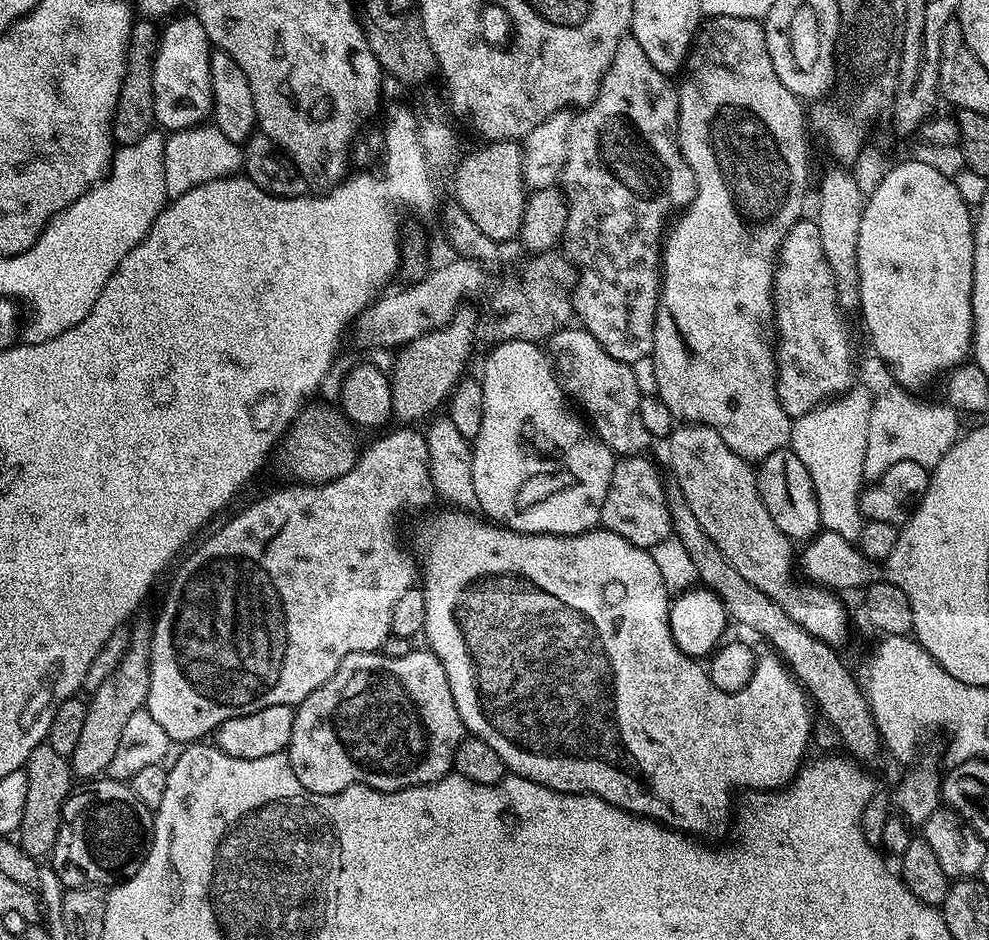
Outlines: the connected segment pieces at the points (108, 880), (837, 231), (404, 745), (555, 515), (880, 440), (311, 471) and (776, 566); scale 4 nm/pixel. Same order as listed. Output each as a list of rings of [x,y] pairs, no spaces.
[[[96,778],[85,784],[88,785],[85,788],[77,787],[64,803],[58,838],[50,853],[50,867],[57,872],[65,889],[112,886],[121,880],[130,879],[142,866],[150,843],[153,813],[142,806],[142,802],[138,802],[125,781]]]
[[[832,166],[824,172],[820,189],[816,192],[816,213],[814,219],[818,226],[818,239],[822,242],[822,254],[830,262],[830,274],[834,274],[836,303],[845,313],[855,313],[860,306],[860,279],[858,278],[858,226],[862,226],[862,214],[866,192],[848,173],[844,166]]]
[[[414,650],[406,658],[390,658],[379,652],[359,652],[342,658],[338,670],[314,694],[295,705],[294,730],[286,755],[298,782],[314,794],[334,794],[355,784],[393,792],[433,784],[449,775],[466,729],[454,704],[450,682],[442,662],[431,650]]]
[[[515,340],[514,342],[506,342],[505,344],[497,344],[491,349],[492,352],[488,356],[488,361],[484,364],[484,376],[480,380],[480,385],[482,386],[482,424],[481,429],[478,430],[476,439],[471,441],[472,446],[472,465],[474,466],[474,494],[478,498],[478,509],[491,523],[499,524],[502,528],[509,528],[515,532],[525,532],[526,534],[538,534],[543,532],[545,536],[577,536],[583,532],[590,532],[593,528],[600,524],[600,515],[602,514],[602,502],[606,502],[606,490],[610,490],[610,478],[614,474],[614,466],[618,459],[615,452],[611,452],[605,444],[600,441],[595,432],[592,431],[591,427],[579,415],[575,416],[574,413],[568,409],[568,404],[570,405],[569,397],[565,396],[563,388],[560,387],[560,382],[556,378],[555,371],[552,367],[552,361],[546,355],[545,349],[541,347],[539,343],[531,344],[525,340]]]
[[[895,382],[889,385],[889,388],[873,395],[870,406],[864,463],[864,478],[868,482],[879,480],[886,474],[886,470],[890,470],[890,466],[898,466],[898,462],[918,462],[918,466],[933,469],[962,435],[961,417],[946,402],[926,404],[914,397],[917,395],[909,389],[901,388]]]
[[[309,403],[300,409],[296,421],[288,427],[278,445],[281,466],[292,475],[293,481],[301,484],[325,484],[346,474],[355,466],[358,455],[357,429],[344,417],[343,412],[316,403]]]
[[[684,422],[673,427],[666,444],[668,444],[668,464],[672,467],[671,479],[682,490],[702,530],[706,530],[714,546],[718,546],[718,550],[726,554],[730,566],[734,566],[734,570],[738,570],[738,574],[742,574],[742,578],[746,578],[750,586],[758,586],[762,594],[778,602],[778,606],[782,606],[782,610],[786,610],[786,614],[790,614],[790,618],[798,626],[802,626],[802,630],[806,630],[814,638],[826,644],[840,646],[840,643],[848,636],[848,612],[844,609],[843,602],[835,596],[837,594],[835,591],[821,588],[818,584],[801,582],[799,579],[796,581],[792,577],[792,568],[794,572],[793,541],[789,540],[786,534],[782,534],[782,530],[774,526],[774,518],[766,514],[766,506],[758,494],[753,465],[738,454],[734,454],[734,450],[730,450],[726,442],[722,442],[722,434],[718,434],[713,428],[708,428],[704,424]]]

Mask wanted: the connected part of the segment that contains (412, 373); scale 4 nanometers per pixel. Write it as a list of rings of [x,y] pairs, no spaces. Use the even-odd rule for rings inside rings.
[[[461,306],[452,316],[452,321],[444,328],[422,334],[414,338],[408,344],[403,345],[395,353],[396,361],[390,367],[390,379],[392,381],[392,415],[400,422],[420,422],[423,416],[428,415],[448,398],[457,380],[461,377],[464,362],[472,352],[472,339],[478,336],[478,312],[472,306]]]

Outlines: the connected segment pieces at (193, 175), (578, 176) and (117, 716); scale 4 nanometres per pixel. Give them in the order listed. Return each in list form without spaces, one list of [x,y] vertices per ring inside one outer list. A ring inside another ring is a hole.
[[[205,122],[195,128],[177,128],[165,139],[164,165],[166,190],[169,197],[175,198],[211,180],[237,175],[244,167],[244,153],[241,145],[230,142],[222,130]]]
[[[631,34],[623,36],[618,42],[618,50],[614,50],[614,58],[602,78],[600,89],[594,98],[594,102],[590,102],[587,108],[579,109],[573,115],[570,138],[566,142],[566,166],[562,170],[558,181],[568,203],[568,217],[566,218],[566,230],[564,231],[562,244],[563,247],[568,247],[568,256],[576,263],[576,285],[573,283],[570,288],[572,311],[575,319],[579,321],[587,332],[594,334],[594,338],[598,338],[598,342],[604,347],[606,354],[610,354],[610,358],[618,358],[618,362],[633,366],[639,365],[639,360],[647,361],[652,354],[656,307],[660,301],[660,254],[666,225],[673,214],[679,213],[688,207],[688,203],[691,202],[696,193],[694,170],[690,170],[686,158],[682,158],[680,147],[676,141],[680,94],[677,85],[675,83],[671,84],[671,82],[672,80],[667,75],[656,70],[653,62],[646,58],[646,53],[638,44],[636,37]]]
[[[140,620],[131,625],[128,634],[128,649],[122,654],[122,662],[98,690],[87,697],[86,726],[82,726],[82,735],[78,738],[78,746],[74,746],[74,754],[70,758],[73,773],[77,777],[96,778],[107,773],[114,753],[118,751],[118,742],[122,739],[122,729],[130,719],[130,714],[141,711],[148,703],[148,687],[150,686],[150,646],[152,645],[152,624]]]

